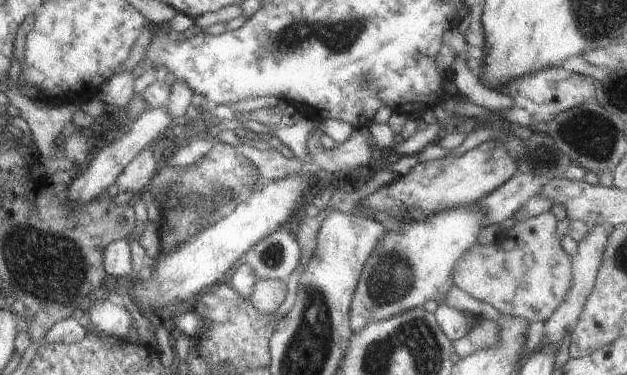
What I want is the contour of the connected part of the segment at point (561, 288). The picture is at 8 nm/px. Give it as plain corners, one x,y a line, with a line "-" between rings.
553,212
515,222
509,236
499,236
495,244
475,244
453,266
453,286
473,300
485,302
499,314
523,318
527,322
547,322
571,288
571,258
561,248
557,236
559,218

